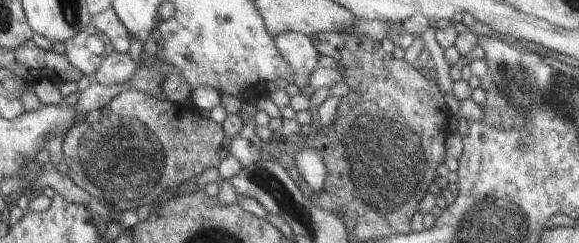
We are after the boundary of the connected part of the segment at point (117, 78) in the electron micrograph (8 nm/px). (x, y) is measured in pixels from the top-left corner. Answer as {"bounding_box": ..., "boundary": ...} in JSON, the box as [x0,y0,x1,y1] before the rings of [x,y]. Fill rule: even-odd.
{"bounding_box":[92,51,139,85],"boundary":[[[114,51],[102,61],[102,64],[92,75],[95,84],[116,85],[124,83],[138,71],[139,64],[128,53]]]}

